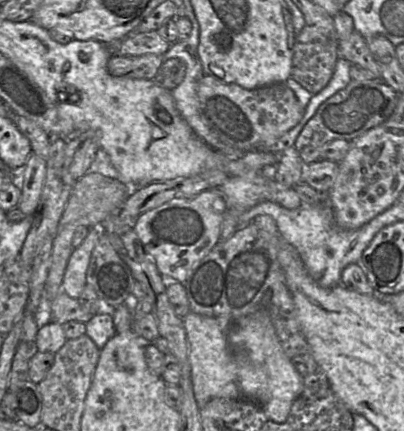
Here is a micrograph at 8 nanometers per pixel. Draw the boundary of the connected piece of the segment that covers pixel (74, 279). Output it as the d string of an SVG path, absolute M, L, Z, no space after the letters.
M100 227L88 228L88 235L69 257L62 282L62 291L75 299L80 297L87 284L86 274L91 253L101 234Z

